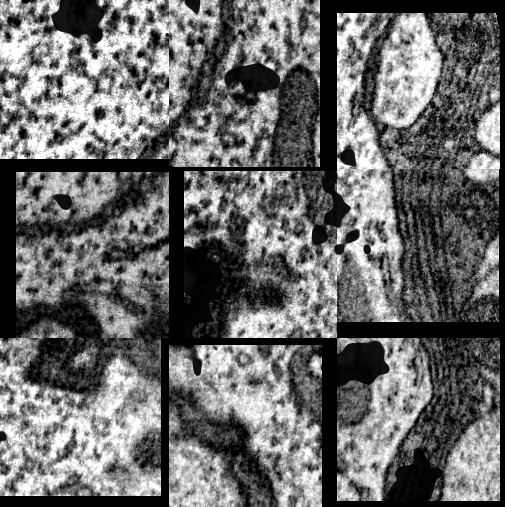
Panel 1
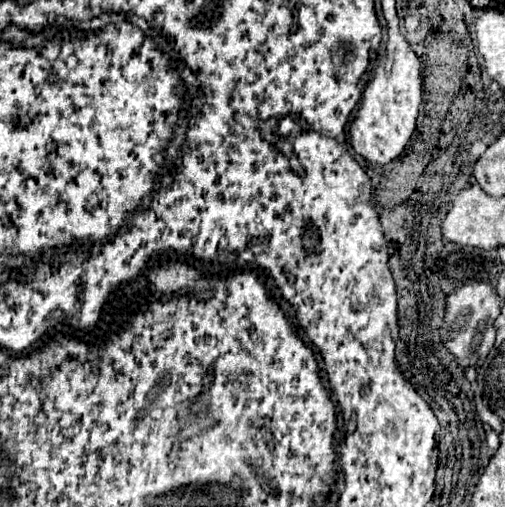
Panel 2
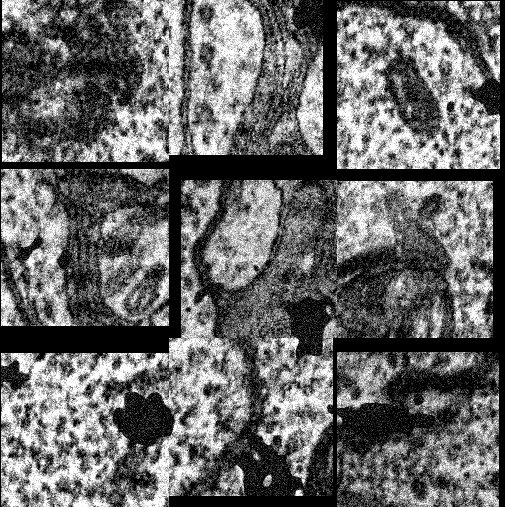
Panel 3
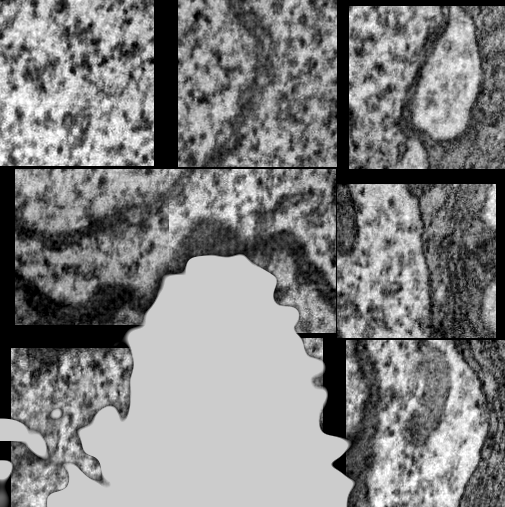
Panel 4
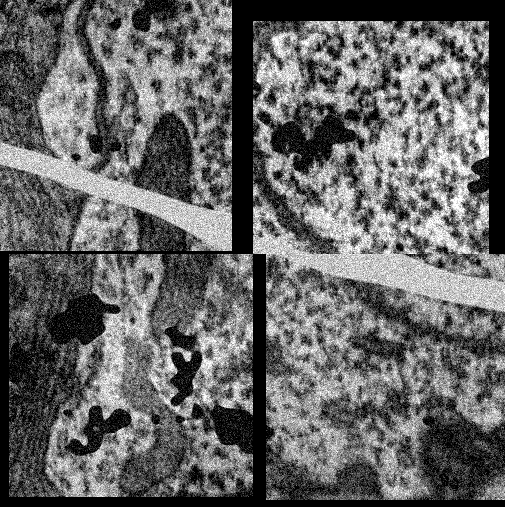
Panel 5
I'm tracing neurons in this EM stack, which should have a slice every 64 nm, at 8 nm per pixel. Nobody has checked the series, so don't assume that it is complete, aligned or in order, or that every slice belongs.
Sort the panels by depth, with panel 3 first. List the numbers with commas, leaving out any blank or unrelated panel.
3, 2, 4, 1, 5

